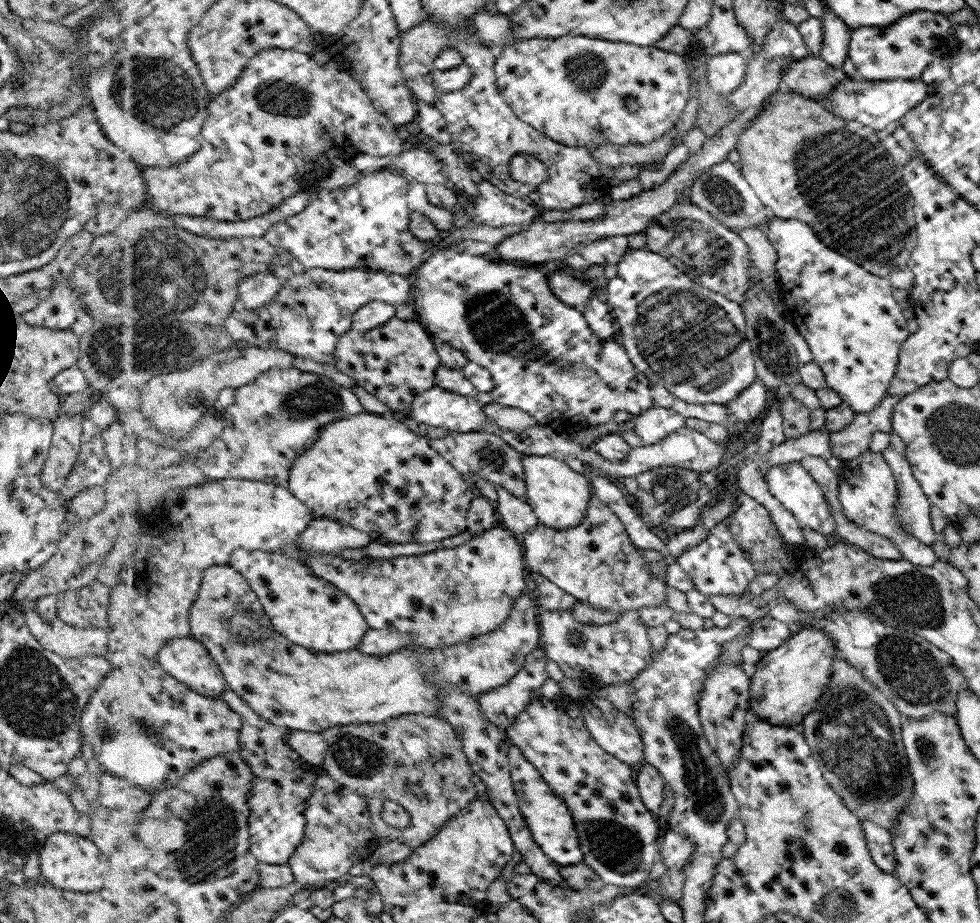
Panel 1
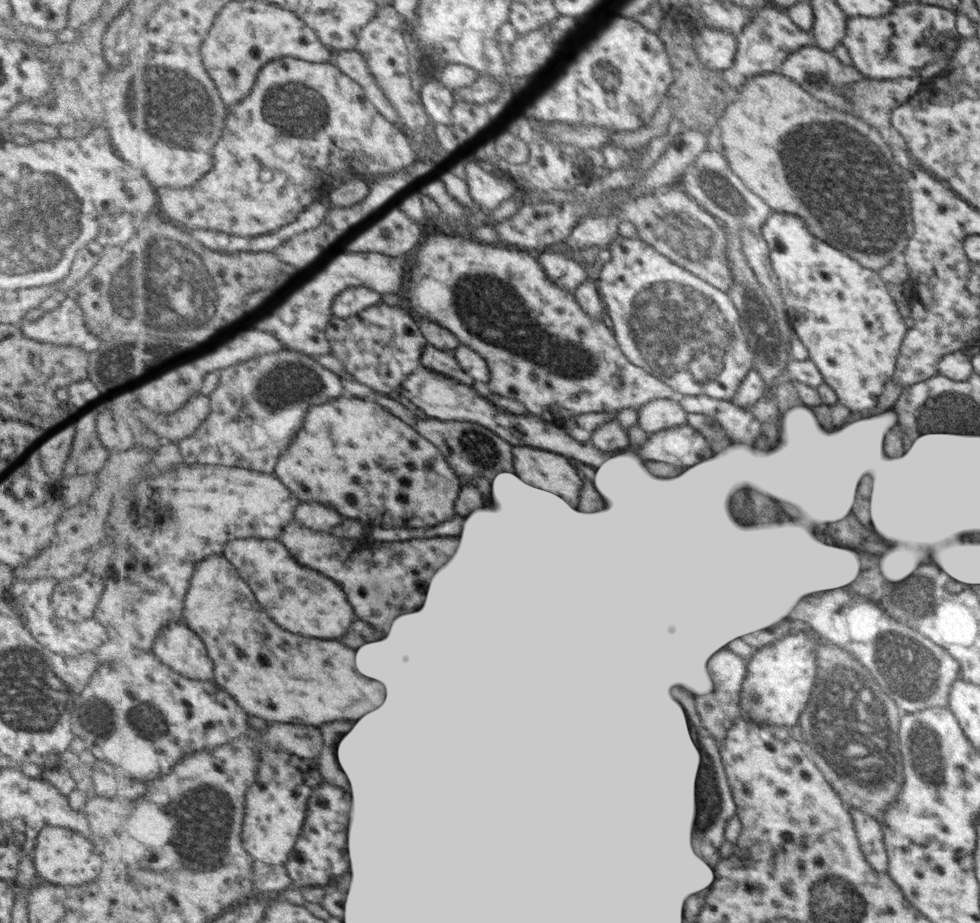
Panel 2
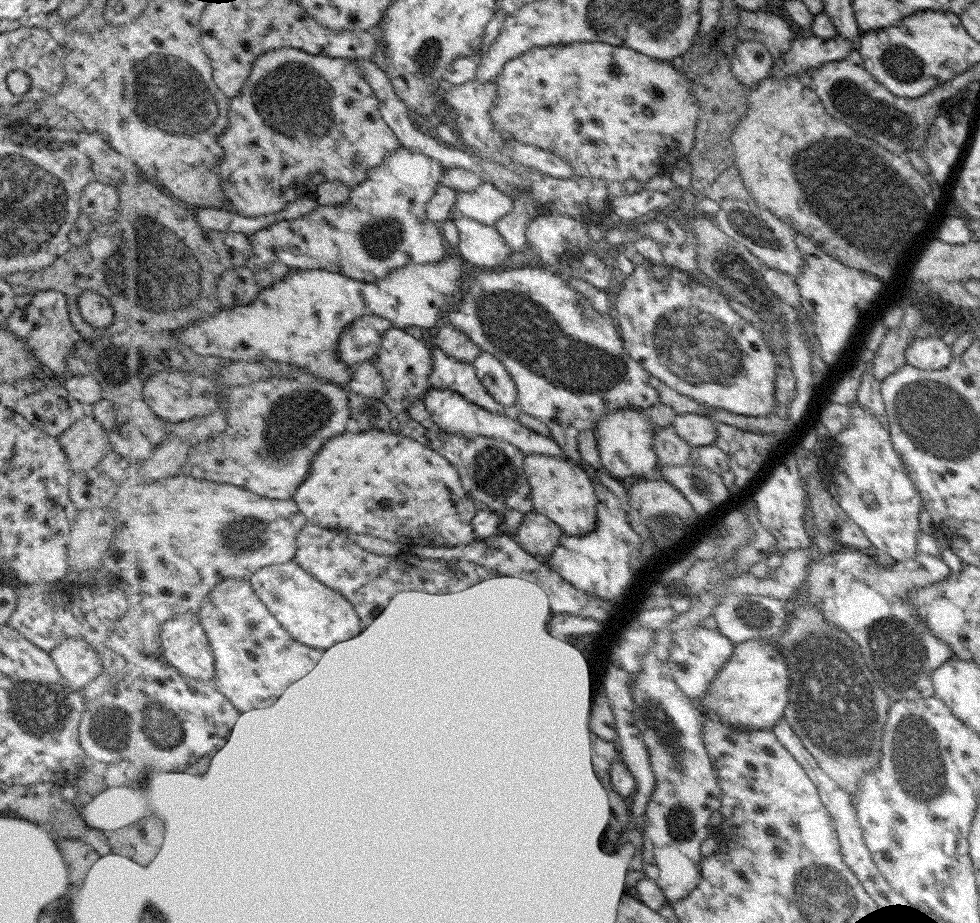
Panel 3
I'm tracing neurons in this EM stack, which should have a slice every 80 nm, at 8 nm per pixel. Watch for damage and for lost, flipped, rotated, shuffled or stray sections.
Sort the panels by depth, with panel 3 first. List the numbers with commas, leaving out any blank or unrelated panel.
3, 2, 1

